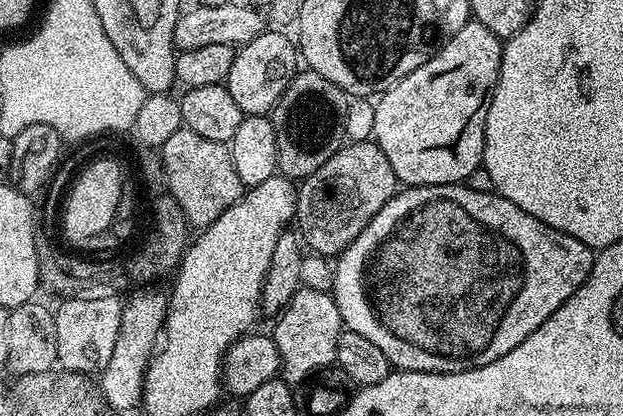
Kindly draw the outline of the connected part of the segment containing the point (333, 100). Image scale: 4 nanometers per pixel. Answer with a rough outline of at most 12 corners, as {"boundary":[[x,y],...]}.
{"boundary":[[302,70],[276,102],[278,172],[301,182],[347,143],[351,97]]}

